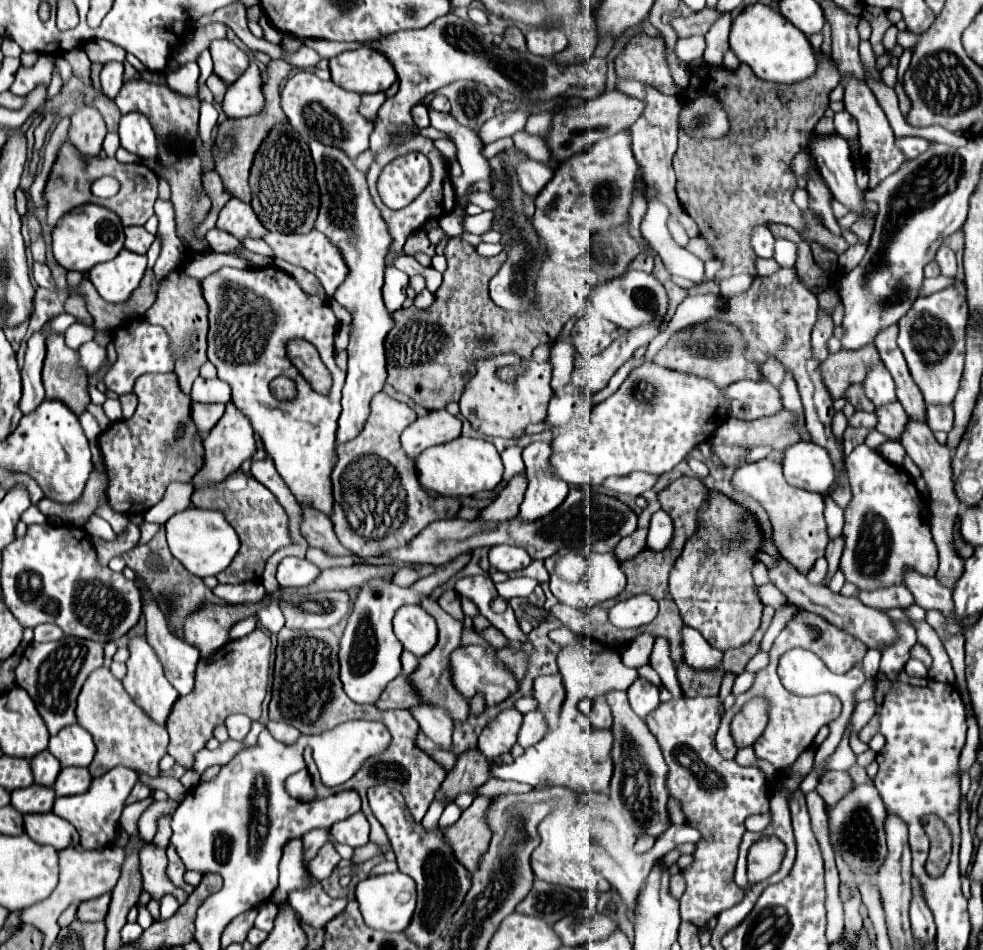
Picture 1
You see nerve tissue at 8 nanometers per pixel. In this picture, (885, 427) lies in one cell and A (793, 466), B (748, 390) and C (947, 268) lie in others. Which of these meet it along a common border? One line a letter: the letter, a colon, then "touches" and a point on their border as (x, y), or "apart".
A: apart
B: apart
C: apart

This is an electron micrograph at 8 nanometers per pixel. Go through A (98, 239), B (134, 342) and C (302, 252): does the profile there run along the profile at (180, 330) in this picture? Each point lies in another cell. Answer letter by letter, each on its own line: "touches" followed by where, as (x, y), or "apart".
A: apart
B: touches (167, 336)
C: apart

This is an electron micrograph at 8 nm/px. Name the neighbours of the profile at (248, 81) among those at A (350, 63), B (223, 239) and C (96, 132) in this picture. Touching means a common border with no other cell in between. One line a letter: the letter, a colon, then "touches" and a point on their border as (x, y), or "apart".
A: apart
B: apart
C: apart

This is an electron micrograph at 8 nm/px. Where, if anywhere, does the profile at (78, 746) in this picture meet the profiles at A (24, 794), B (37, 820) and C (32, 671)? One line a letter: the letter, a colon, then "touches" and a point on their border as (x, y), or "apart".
A: apart
B: apart
C: touches (63, 727)

